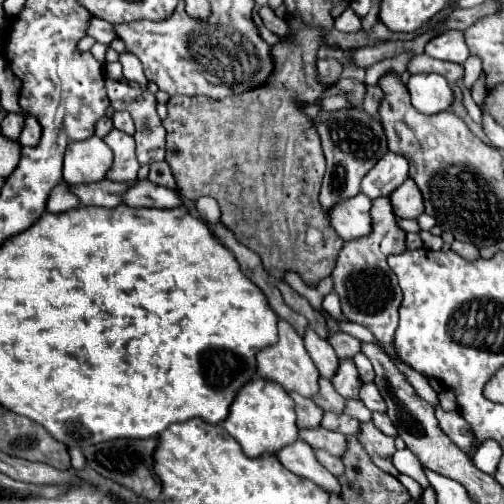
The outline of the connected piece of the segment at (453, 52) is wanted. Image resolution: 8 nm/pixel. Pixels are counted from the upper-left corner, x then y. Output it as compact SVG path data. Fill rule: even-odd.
M445 30L425 46L425 54L431 56L431 58L437 58L437 60L463 64L467 60L467 56L469 56L469 48L465 44L463 32Z

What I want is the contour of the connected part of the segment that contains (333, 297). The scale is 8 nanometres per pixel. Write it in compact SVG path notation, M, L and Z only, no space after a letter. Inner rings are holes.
M331 292L331 294L327 294L327 296L323 298L323 310L329 312L329 314L331 314L333 318L337 318L337 320L347 320L347 318L343 316L343 312L341 312L339 296L337 296L335 292Z

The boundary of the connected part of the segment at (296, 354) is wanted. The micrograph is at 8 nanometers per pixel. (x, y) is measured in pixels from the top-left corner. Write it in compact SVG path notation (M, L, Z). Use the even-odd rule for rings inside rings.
M279 320L279 342L257 354L257 374L269 382L277 382L287 392L297 392L305 398L315 398L319 394L319 370L313 366L303 346L303 338L283 320Z

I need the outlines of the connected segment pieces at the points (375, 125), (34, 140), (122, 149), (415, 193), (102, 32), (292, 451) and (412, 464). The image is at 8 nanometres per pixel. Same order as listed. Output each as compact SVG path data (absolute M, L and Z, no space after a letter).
M355 106L337 112L323 112L317 108L313 120L327 160L327 172L319 196L321 206L327 210L327 206L333 206L343 198L351 198L361 190L361 178L371 170L371 166L375 166L375 162L379 162L379 158L387 154L387 138L381 122L371 118L363 108Z
M25 114L25 116L25 126L23 126L23 132L19 136L19 142L23 146L35 146L35 144L39 144L43 130L41 130L41 124L34 116L29 114Z
M113 128L103 140L115 154L115 166L111 174L107 174L107 178L115 182L135 180L139 170L139 162L135 160L135 140L117 128Z
M407 178L391 194L391 204L393 204L393 210L399 218L417 218L419 214L423 214L423 198L411 178Z
M95 16L91 18L91 26L89 26L87 34L93 36L97 42L105 44L105 46L109 46L109 44L117 38L117 34L115 34L115 30L113 30L113 24L103 22L103 18L95 18Z
M297 440L291 446L285 446L279 450L279 460L285 468L289 468L293 474L303 476L311 482L315 482L319 488L323 488L327 494L341 494L341 484L337 476L333 476L329 470L325 470L319 460L315 458L315 450L307 446L307 442Z
M397 450L393 456L393 464L395 468L399 468L401 474L407 474L419 482L429 482L427 474L425 474L425 466L421 466L419 458L411 452L411 450Z

